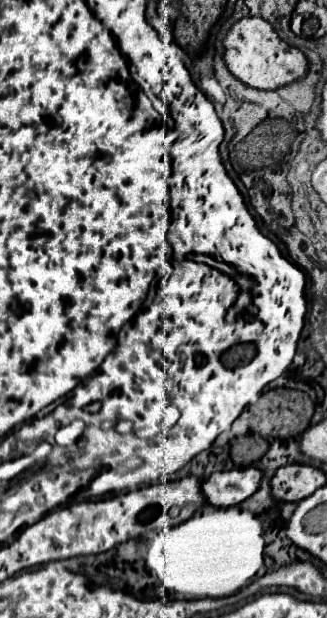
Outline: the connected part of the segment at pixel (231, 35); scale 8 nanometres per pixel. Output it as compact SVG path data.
M244 17L232 25L224 39L224 59L234 77L254 89L278 89L310 73L306 55L278 37L278 31L262 17Z

